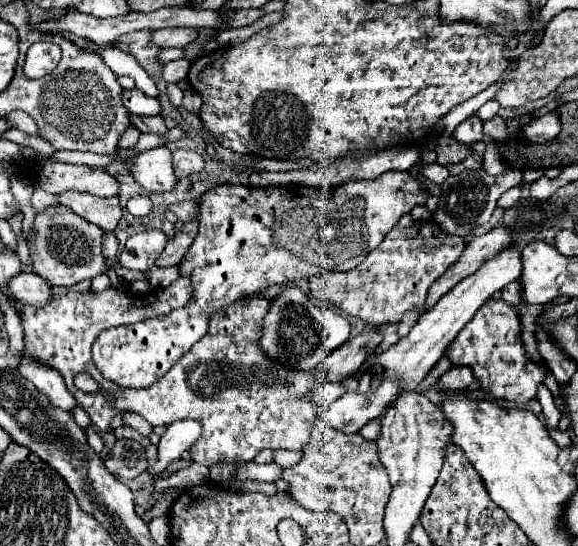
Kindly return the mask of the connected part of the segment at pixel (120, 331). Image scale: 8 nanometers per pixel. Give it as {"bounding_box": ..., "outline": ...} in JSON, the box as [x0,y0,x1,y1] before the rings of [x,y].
{"bounding_box":[93,172,427,388],"outline":[[[385,172],[381,174],[379,178],[373,178],[373,180],[351,180],[351,182],[345,182],[341,186],[333,186],[333,188],[313,188],[313,186],[301,186],[301,184],[289,184],[287,188],[283,186],[273,186],[273,188],[249,188],[249,186],[235,186],[235,184],[223,184],[223,186],[215,186],[211,190],[207,190],[203,196],[201,196],[201,204],[199,204],[199,232],[191,244],[191,248],[187,250],[185,258],[179,262],[179,274],[189,278],[191,280],[191,286],[193,286],[193,298],[189,300],[187,306],[179,308],[179,310],[173,310],[171,314],[165,314],[165,316],[155,316],[151,318],[151,324],[143,324],[143,322],[137,322],[137,324],[129,324],[129,326],[119,326],[119,328],[109,328],[109,330],[103,330],[97,340],[93,342],[93,362],[97,366],[97,370],[103,374],[103,378],[119,384],[121,388],[147,388],[151,384],[155,384],[159,378],[163,378],[171,366],[191,350],[191,346],[203,338],[207,334],[207,328],[209,328],[209,318],[211,314],[219,312],[219,310],[225,310],[227,306],[231,306],[233,302],[237,302],[239,298],[247,296],[247,294],[253,294],[253,292],[263,292],[267,286],[275,286],[275,284],[287,284],[287,282],[295,282],[299,278],[311,278],[315,274],[321,274],[321,272],[333,272],[333,270],[351,270],[355,268],[359,262],[365,260],[365,256],[377,248],[385,234],[399,222],[399,218],[403,214],[407,214],[413,206],[417,204],[425,204],[425,198],[427,198],[427,190],[415,180],[411,178],[409,172]]]}

